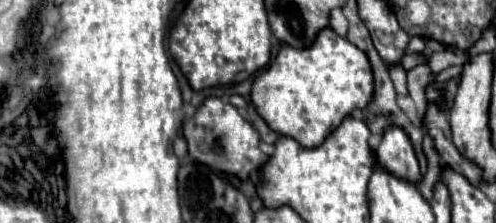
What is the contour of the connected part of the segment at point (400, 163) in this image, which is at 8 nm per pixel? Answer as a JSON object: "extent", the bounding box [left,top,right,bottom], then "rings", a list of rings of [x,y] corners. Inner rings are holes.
{"extent":[377,125,421,183],"rings":[[[393,125],[383,131],[383,141],[377,149],[377,159],[395,177],[411,183],[419,183],[421,179],[419,161],[415,157],[413,143],[403,127]]]}

